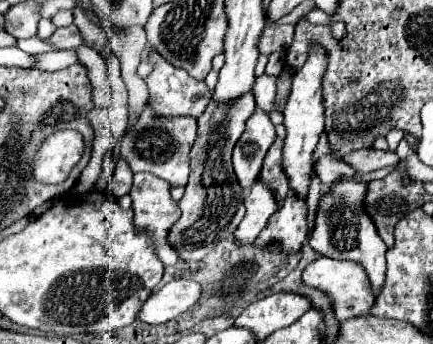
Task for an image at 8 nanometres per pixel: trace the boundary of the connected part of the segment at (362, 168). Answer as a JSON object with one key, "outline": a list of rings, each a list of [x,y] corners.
{"outline":[[[361,149],[342,157],[348,165],[353,165],[357,173],[371,173],[389,165],[399,163],[399,157],[393,151],[377,151],[377,149]]]}

